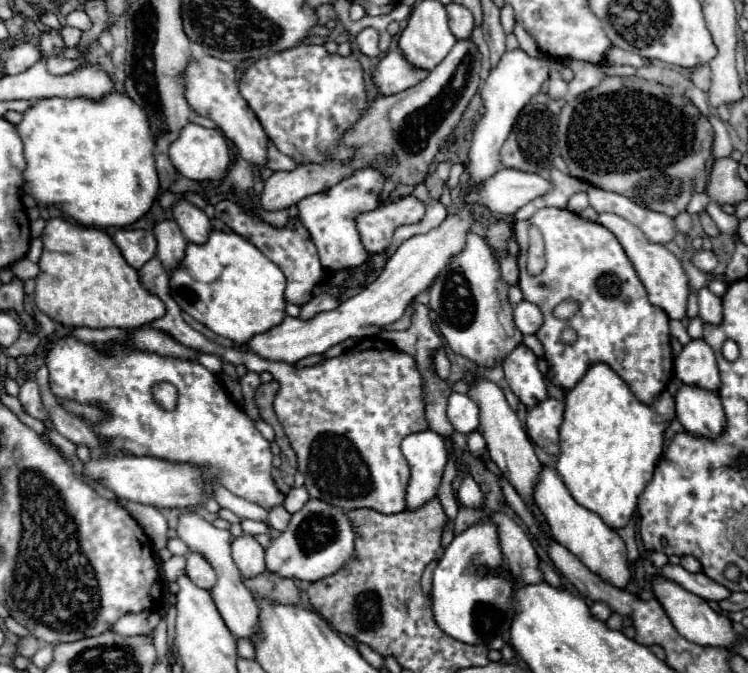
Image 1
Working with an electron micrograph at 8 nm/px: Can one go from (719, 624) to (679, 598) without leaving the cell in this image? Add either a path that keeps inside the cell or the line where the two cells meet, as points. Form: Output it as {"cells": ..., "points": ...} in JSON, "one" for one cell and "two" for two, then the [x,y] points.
{"cells":"one","points":[[713,620],[694,601]]}

